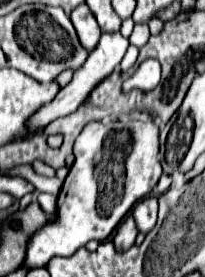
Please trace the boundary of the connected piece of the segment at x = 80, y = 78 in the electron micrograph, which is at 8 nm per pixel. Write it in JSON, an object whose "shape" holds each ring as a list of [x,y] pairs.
{"shape":[[[103,33],[99,45],[89,53],[85,65],[81,65],[81,69],[75,71],[71,83],[65,85],[65,87],[57,93],[57,97],[55,97],[51,103],[47,103],[45,107],[41,107],[41,109],[31,117],[29,127],[35,131],[37,127],[49,125],[51,121],[55,121],[55,119],[59,119],[59,117],[65,117],[65,115],[73,113],[73,111],[89,97],[89,93],[95,89],[95,85],[99,85],[105,77],[109,77],[109,73],[113,73],[113,71],[117,69],[117,65],[121,63],[125,51],[127,51],[127,39],[125,39],[121,33]]]}

